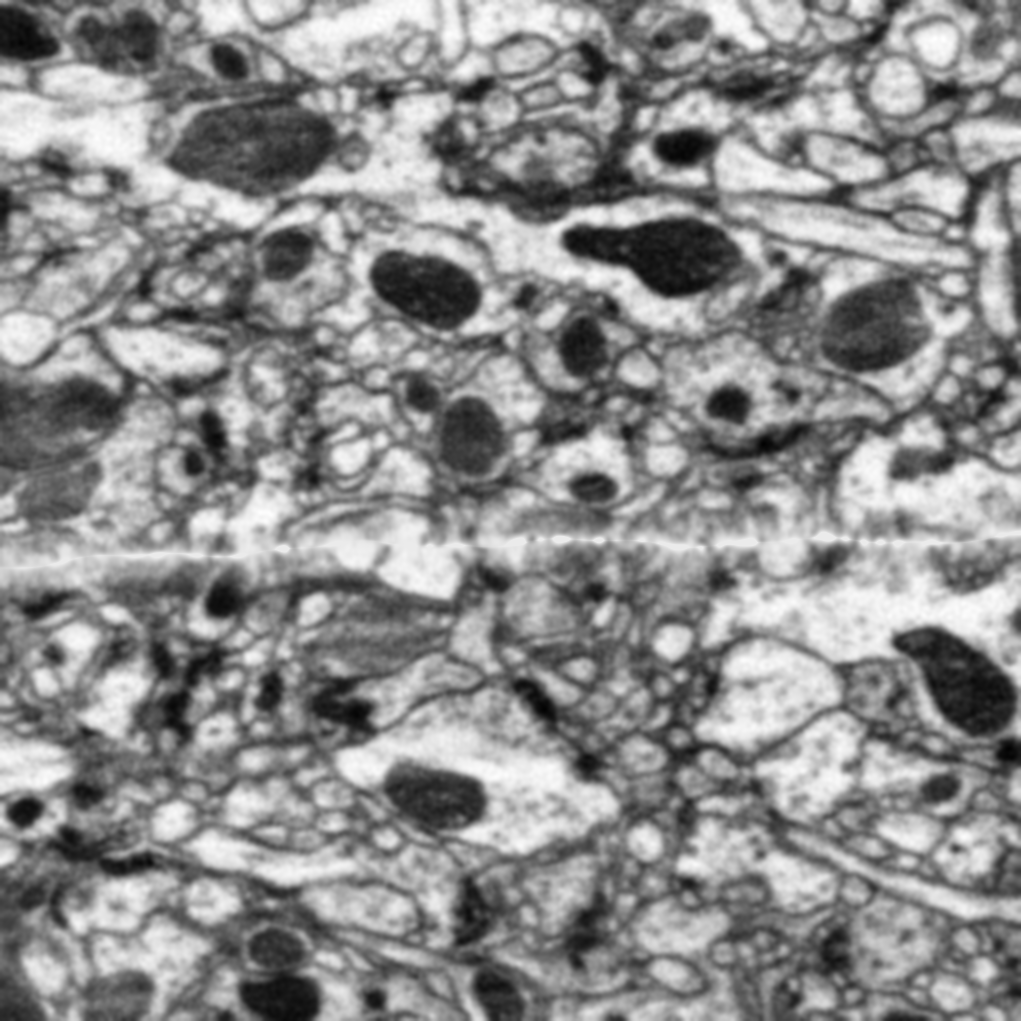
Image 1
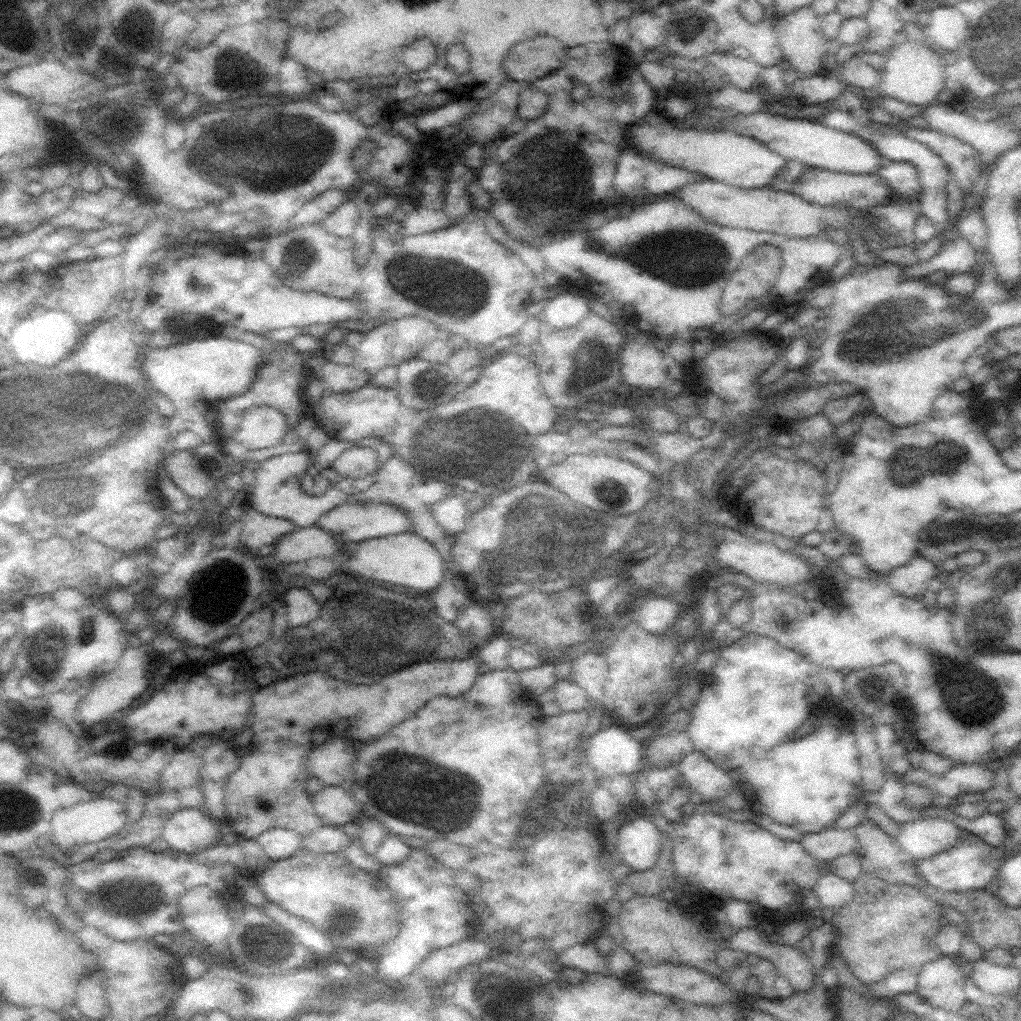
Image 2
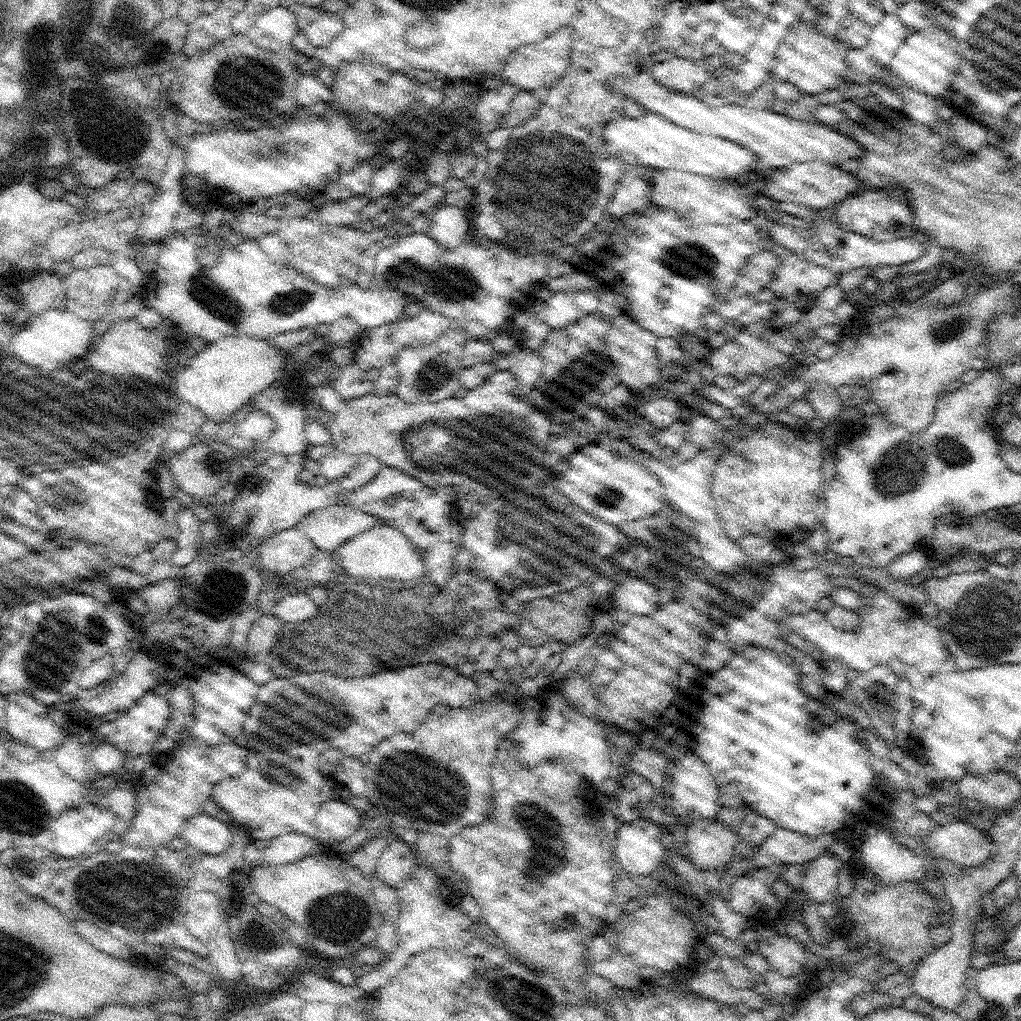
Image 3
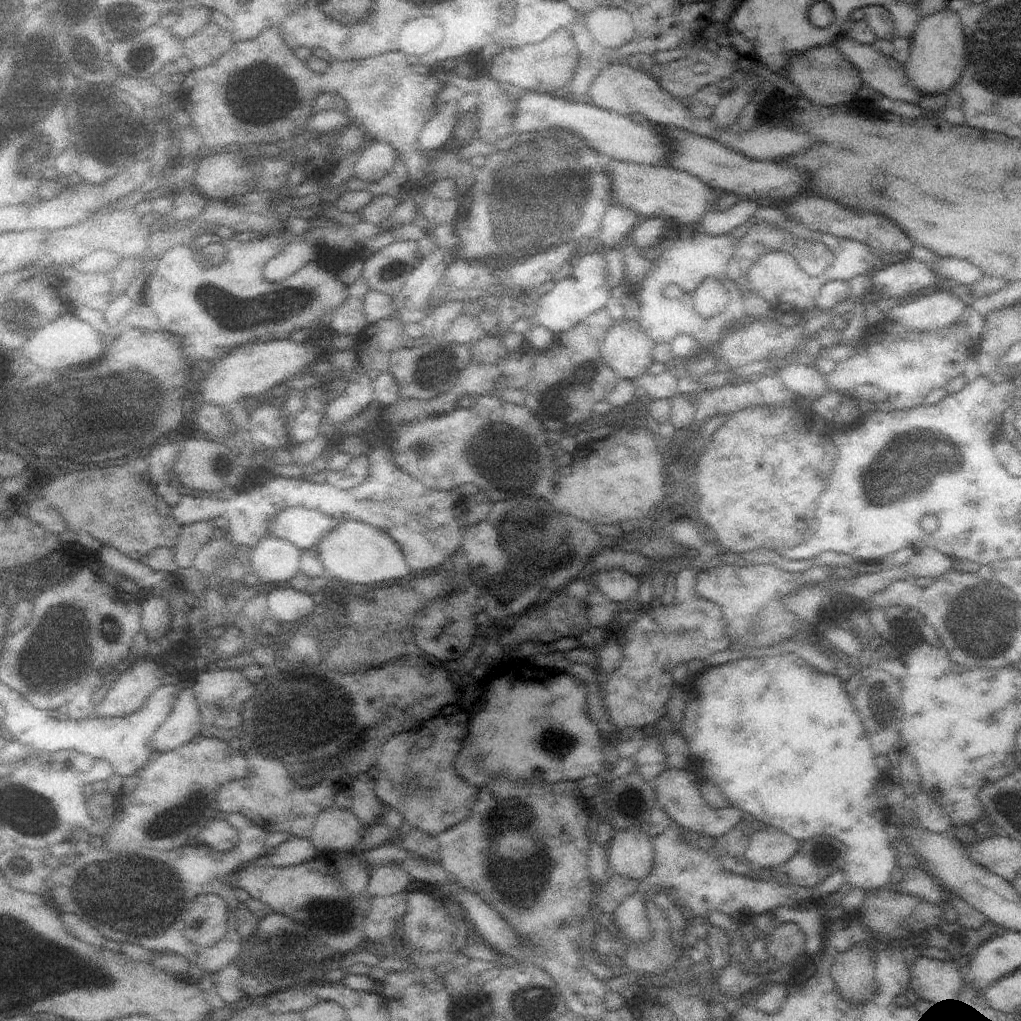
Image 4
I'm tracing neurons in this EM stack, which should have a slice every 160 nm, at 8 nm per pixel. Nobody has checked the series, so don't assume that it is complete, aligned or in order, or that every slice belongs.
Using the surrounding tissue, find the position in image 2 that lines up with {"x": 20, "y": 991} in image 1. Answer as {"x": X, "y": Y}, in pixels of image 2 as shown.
{"x": 11, "y": 991}

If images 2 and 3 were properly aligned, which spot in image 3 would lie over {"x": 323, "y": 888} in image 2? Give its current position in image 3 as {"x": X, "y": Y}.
{"x": 323, "y": 888}

